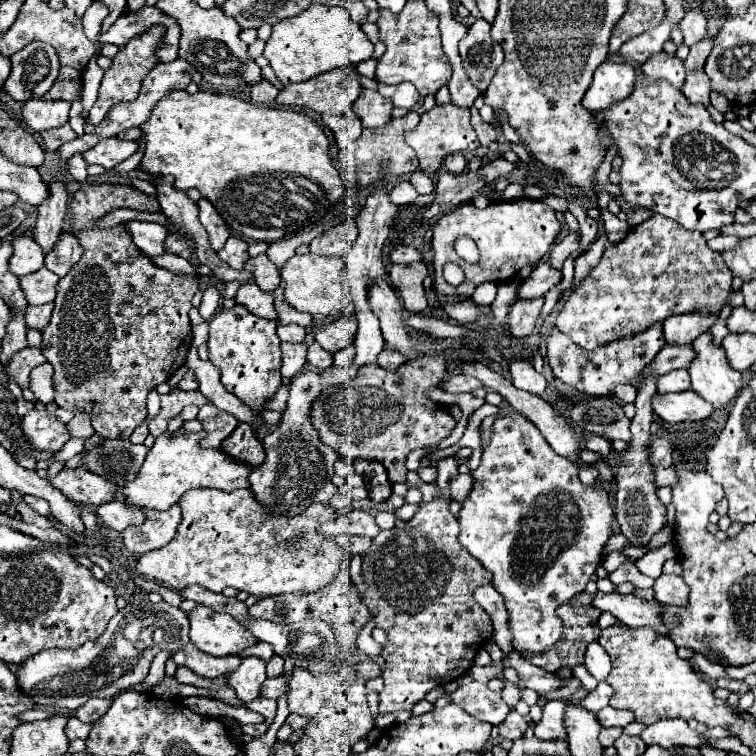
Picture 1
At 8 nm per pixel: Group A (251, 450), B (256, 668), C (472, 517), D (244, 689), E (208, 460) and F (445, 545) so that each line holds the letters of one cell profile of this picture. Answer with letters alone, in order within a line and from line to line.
A
B D
C
E
F

